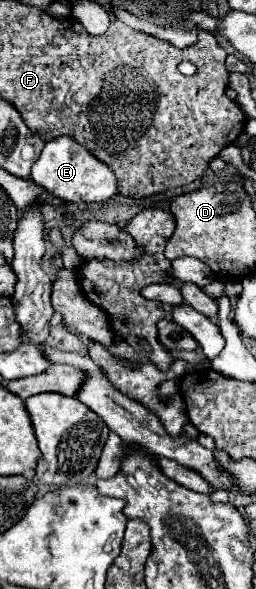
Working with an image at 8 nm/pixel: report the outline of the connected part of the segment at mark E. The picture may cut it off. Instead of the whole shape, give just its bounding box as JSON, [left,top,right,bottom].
[32,136,118,204]

